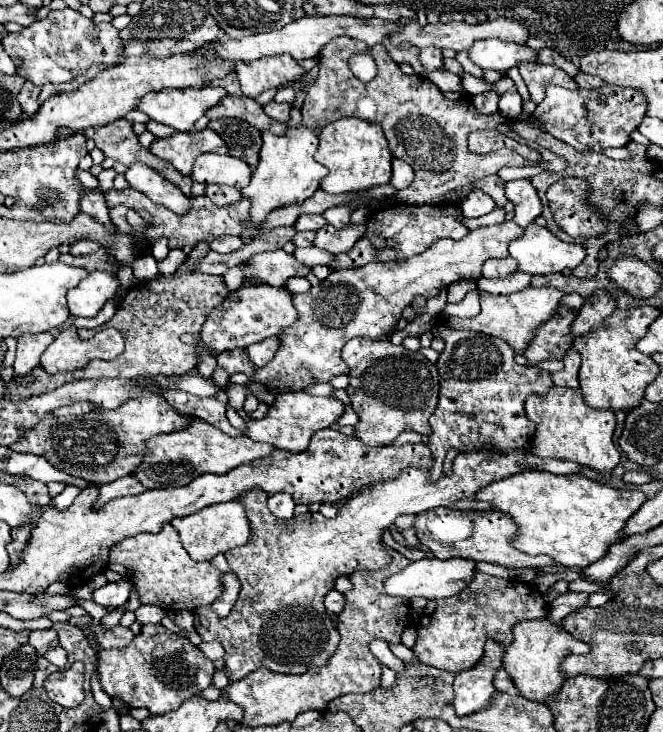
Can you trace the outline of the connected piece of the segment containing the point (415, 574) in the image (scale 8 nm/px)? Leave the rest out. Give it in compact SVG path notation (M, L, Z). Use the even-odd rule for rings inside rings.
M425 558L425 560L417 560L417 562L411 562L405 570L389 576L383 582L383 594L387 594L387 596L401 596L405 600L409 600L413 596L423 596L427 600L455 596L471 582L473 570L475 570L475 562L465 560L465 558L453 558L453 560Z

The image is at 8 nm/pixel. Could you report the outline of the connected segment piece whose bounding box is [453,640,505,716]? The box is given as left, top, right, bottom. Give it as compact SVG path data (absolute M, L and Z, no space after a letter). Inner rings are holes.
M489 640L485 646L485 656L473 666L473 670L465 670L455 676L453 706L457 716L467 716L489 706L491 696L495 694L493 676L503 666L503 654L505 648Z

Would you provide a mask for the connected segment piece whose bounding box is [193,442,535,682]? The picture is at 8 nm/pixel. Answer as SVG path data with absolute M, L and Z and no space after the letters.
M527 444L523 448L515 450L489 450L489 452L461 452L451 466L451 474L441 474L437 482L431 482L431 470L429 468L405 468L397 478L387 482L377 482L369 486L365 492L359 492L357 496L351 496L347 500L339 514L335 518L325 518L323 514L301 514L293 516L289 520L281 520L273 516L267 508L267 494L261 490L247 492L241 502L247 508L247 516L251 520L251 538L245 546L233 548L225 552L225 558L231 566L231 570L241 580L241 592L227 616L227 620L217 620L217 616L209 614L209 606L201 606L193 612L195 616L195 630L203 640L217 640L225 648L225 666L229 680L241 680L249 672L257 670L259 666L273 668L277 672L289 672L289 674L301 674L309 668L325 664L325 660L333 654L333 650L339 644L339 632L335 628L335 618L325 610L323 598L329 590L335 586L337 576L349 576L357 568L383 568L391 562L391 554L387 546L383 544L383 530L389 528L399 516L403 514L419 514L429 508L437 506L451 506L461 510L491 510L493 506L487 502L477 502L475 494L477 490L485 488L487 484L501 480L505 476L513 476L517 472L523 472L523 460L535 456L535 444Z

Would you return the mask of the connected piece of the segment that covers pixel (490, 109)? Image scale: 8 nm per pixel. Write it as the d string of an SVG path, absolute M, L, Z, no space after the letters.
M485 92L485 94L473 96L471 100L473 100L475 108L481 114L495 114L495 112L499 112L499 94L497 92Z

